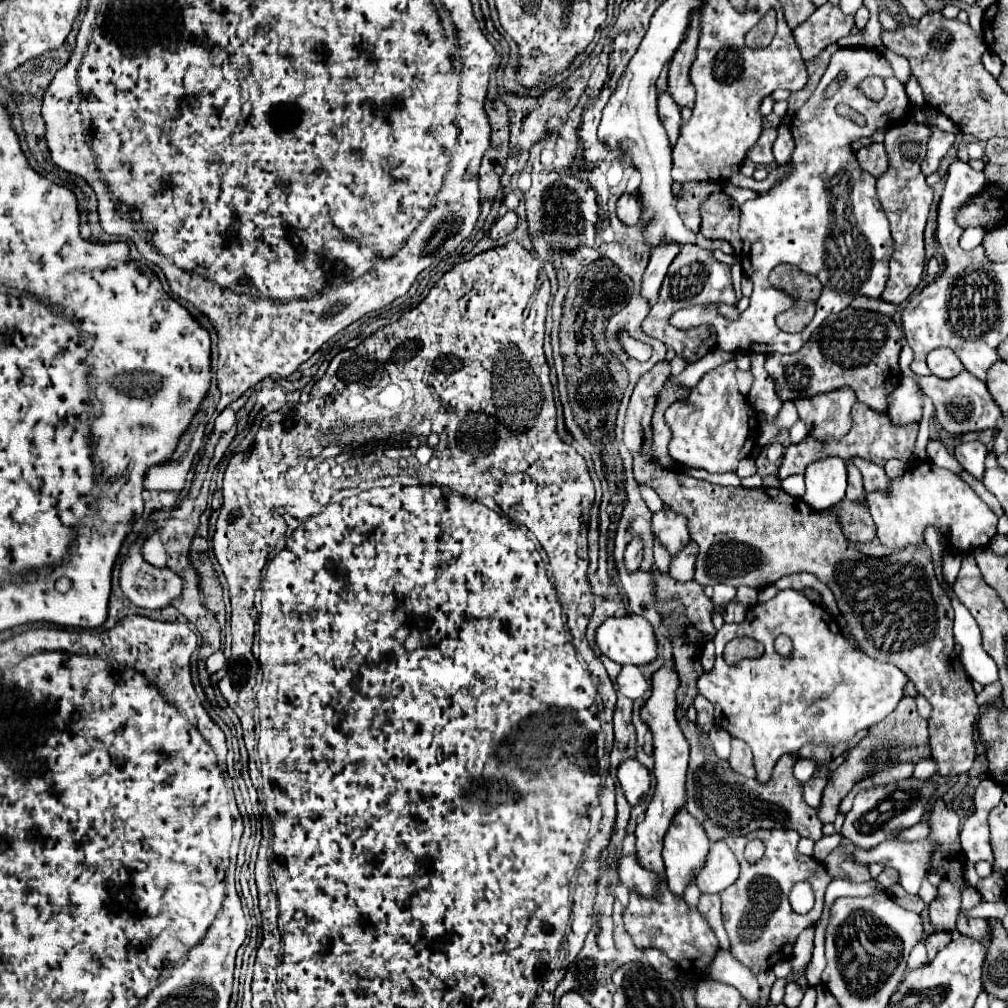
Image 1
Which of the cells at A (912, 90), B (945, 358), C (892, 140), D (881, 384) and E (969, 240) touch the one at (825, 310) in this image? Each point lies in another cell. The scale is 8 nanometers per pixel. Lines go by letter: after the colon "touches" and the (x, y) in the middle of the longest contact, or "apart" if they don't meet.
A: touches (907, 96)
B: apart
C: touches (890, 234)
D: touches (809, 336)
E: apart

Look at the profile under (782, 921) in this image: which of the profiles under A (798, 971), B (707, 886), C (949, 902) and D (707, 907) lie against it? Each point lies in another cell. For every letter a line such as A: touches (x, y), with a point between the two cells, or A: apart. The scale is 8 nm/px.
A: touches (794, 941)
B: touches (736, 860)
C: apart
D: touches (723, 923)

